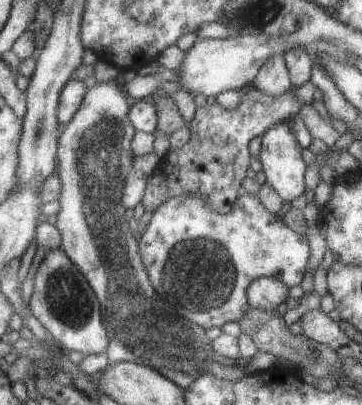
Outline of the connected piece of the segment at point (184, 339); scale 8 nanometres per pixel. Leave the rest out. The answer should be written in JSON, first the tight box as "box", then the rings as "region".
{"box":[56,77,217,388],"region":[[[115,77],[114,79],[108,80],[107,82],[101,82],[97,86],[89,89],[85,98],[85,102],[82,105],[80,111],[77,112],[76,116],[73,116],[71,123],[65,126],[65,130],[62,133],[59,142],[59,178],[63,182],[63,194],[61,194],[60,211],[56,215],[56,226],[61,230],[63,236],[63,250],[71,258],[71,261],[85,274],[87,281],[92,285],[93,290],[97,294],[99,301],[102,306],[102,313],[104,314],[105,329],[108,330],[108,336],[111,340],[109,346],[108,357],[111,359],[109,362],[109,368],[115,366],[116,363],[130,361],[133,363],[140,363],[144,366],[156,369],[161,372],[164,376],[167,376],[170,380],[173,380],[175,384],[180,385],[181,388],[189,388],[197,382],[197,376],[203,376],[205,372],[213,372],[213,368],[217,368],[217,364],[213,364],[213,358],[211,358],[212,352],[216,351],[213,347],[214,340],[209,340],[209,332],[205,332],[205,328],[194,324],[192,321],[186,320],[178,314],[176,311],[171,310],[168,307],[168,302],[165,298],[160,296],[157,292],[153,282],[150,281],[148,269],[145,268],[140,252],[139,237],[135,236],[131,230],[127,227],[127,208],[123,204],[123,196],[125,189],[125,182],[128,180],[131,168],[133,168],[133,162],[135,162],[136,155],[132,148],[133,138],[136,136],[137,130],[133,126],[132,118],[129,117],[131,114],[134,104],[129,104],[131,100],[127,91],[120,80]]]}

